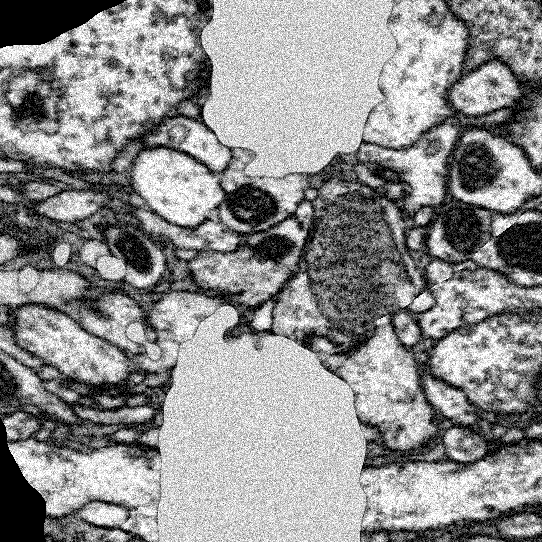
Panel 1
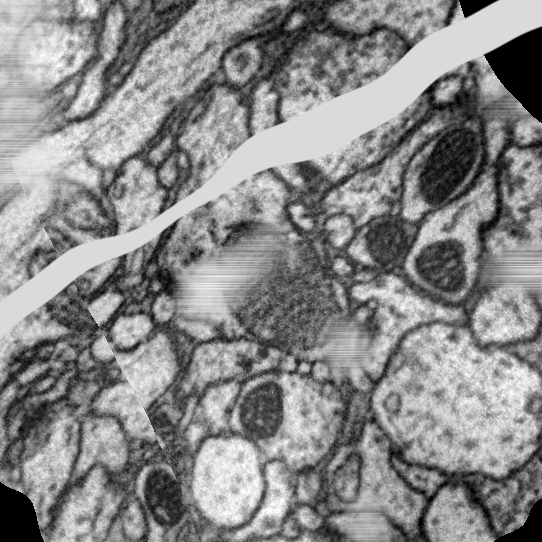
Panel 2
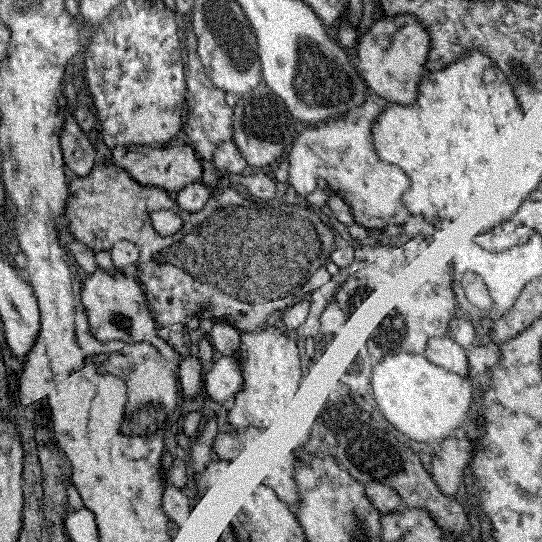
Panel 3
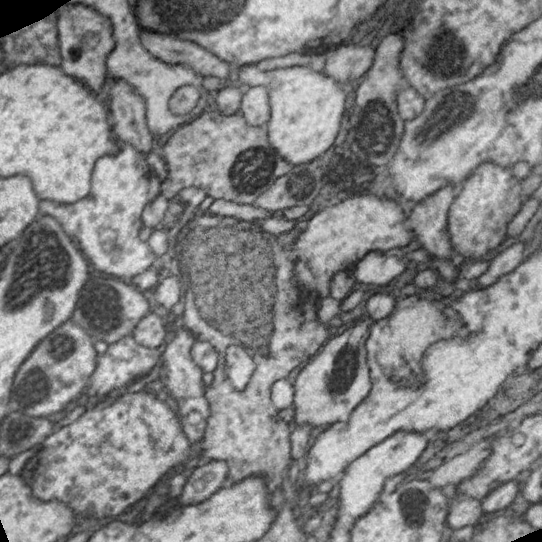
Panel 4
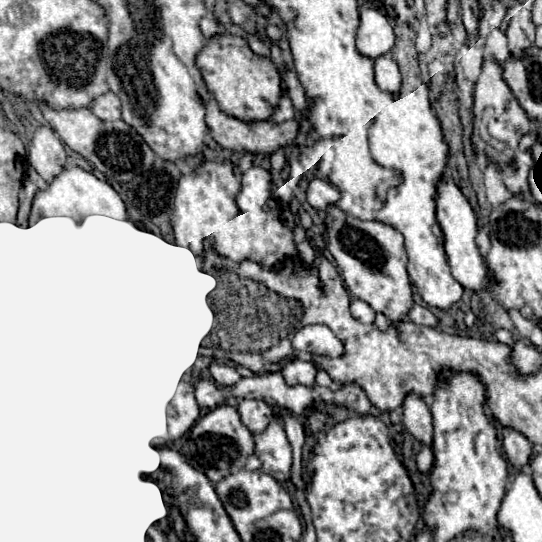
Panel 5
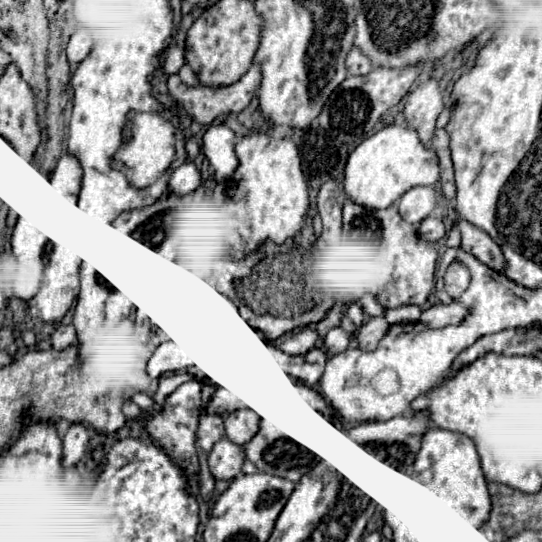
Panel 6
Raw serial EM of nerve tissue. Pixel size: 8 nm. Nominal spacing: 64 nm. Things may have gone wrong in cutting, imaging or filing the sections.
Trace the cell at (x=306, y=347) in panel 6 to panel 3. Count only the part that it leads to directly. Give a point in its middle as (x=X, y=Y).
(x=259, y=185)

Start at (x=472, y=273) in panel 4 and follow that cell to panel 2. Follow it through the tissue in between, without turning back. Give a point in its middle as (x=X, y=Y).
(x=33, y=370)

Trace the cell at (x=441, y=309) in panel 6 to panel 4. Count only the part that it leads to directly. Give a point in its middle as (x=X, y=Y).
(x=127, y=112)

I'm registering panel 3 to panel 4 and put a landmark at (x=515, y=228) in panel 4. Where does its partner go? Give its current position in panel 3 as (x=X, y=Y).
(x=225, y=538)

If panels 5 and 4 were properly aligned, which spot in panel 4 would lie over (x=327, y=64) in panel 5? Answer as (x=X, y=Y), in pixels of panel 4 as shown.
(x=527, y=296)

